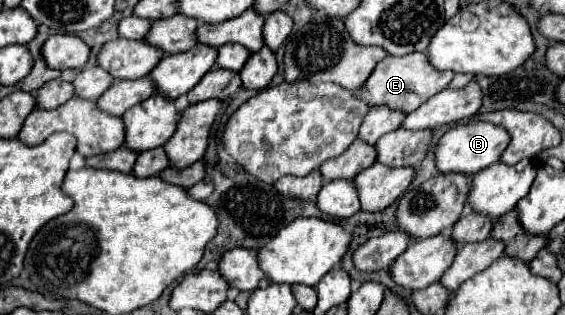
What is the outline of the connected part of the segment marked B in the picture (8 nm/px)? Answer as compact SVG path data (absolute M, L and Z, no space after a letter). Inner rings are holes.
M457 124L453 126L449 132L445 132L437 146L435 146L435 166L441 174L449 174L449 172L457 172L457 174L465 174L465 176L473 176L479 170L495 164L501 156L501 152L507 148L509 144L509 136L503 128L497 128L495 124Z

